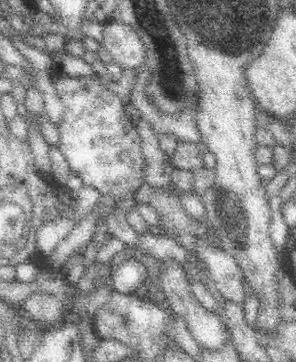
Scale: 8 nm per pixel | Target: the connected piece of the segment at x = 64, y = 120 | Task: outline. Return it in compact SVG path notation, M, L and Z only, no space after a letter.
M60 65L52 66L52 86L61 100L63 112L60 119L55 123L58 128L59 139L57 151L61 152L73 173L76 184L91 185L100 195L108 193L115 198L125 195L130 189L144 184L144 158L140 152L140 138L137 126L126 116L124 103L114 90L114 82L108 80L104 74L94 74L88 77L69 77L64 75Z

